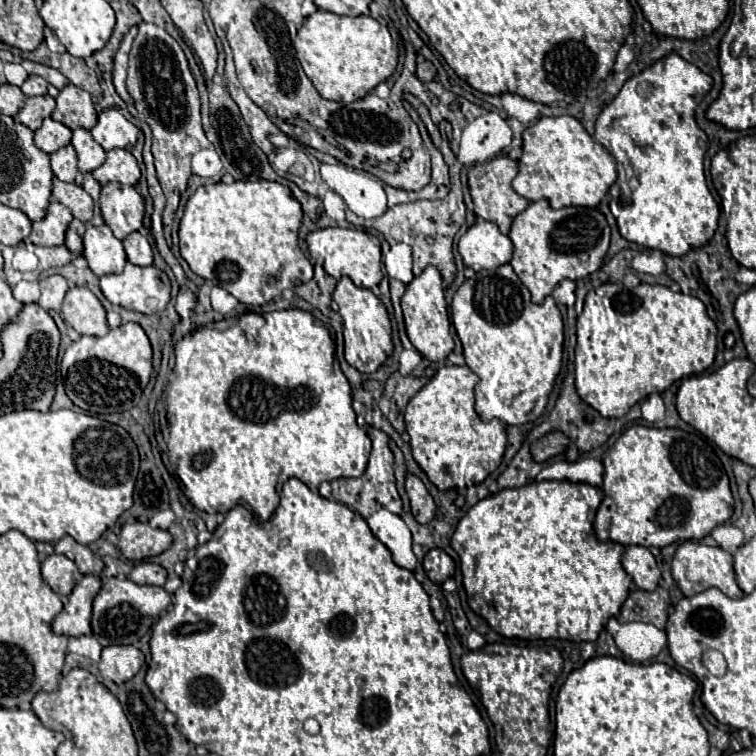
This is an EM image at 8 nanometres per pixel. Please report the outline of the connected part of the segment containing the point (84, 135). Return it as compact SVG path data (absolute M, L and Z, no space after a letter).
M75 128L71 144L79 156L79 170L81 172L91 172L105 162L105 150L93 140L89 130Z

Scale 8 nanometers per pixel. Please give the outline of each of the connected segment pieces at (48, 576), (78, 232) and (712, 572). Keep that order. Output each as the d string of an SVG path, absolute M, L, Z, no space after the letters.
M63 554L47 556L41 562L41 574L51 590L55 590L59 596L67 596L81 578L75 562Z
M73 218L73 222L71 222L71 224L69 224L69 228L67 228L65 246L67 246L75 256L79 256L79 254L81 254L81 250L83 250L83 244L81 244L83 234L85 234L85 224L83 224L81 220Z
M683 542L675 550L675 556L673 556L673 562L671 562L671 574L673 574L675 584L679 586L679 590L685 596L695 596L695 594L715 586L723 594L727 594L729 598L735 598L735 600L743 598L743 592L737 586L735 572L733 572L733 556L725 550L721 550L721 548L711 548L711 546L705 546L705 544L699 544L699 542Z

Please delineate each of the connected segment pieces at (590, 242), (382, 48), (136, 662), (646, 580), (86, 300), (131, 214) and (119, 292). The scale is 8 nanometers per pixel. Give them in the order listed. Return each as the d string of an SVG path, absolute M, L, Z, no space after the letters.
M547 200L531 202L513 218L509 238L513 242L511 266L519 280L529 288L531 300L541 304L561 280L581 280L599 270L609 248L609 224L597 208L549 208Z
M317 10L305 18L295 40L297 58L303 72L313 82L315 90L325 100L355 102L369 94L379 82L396 71L398 48L391 42L387 26L381 26L371 16L337 16L327 10Z
M107 646L101 652L99 672L105 680L123 684L139 672L143 662L145 656L135 646Z
M627 546L623 556L623 568L633 578L635 586L645 592L653 592L661 578L655 556L645 546Z
M73 286L63 300L63 320L81 336L105 336L109 332L105 308L89 288Z
M109 182L101 188L101 214L111 232L123 240L143 224L143 198L133 186Z
M127 264L121 274L101 276L101 292L111 304L117 304L117 306L123 306L127 310L141 312L141 314L157 314L169 304L171 284L169 284L167 274L155 266L141 268L135 264Z

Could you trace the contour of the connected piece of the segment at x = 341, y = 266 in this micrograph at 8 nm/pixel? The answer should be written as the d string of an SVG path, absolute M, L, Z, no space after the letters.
M323 228L323 230L311 232L305 240L311 256L315 260L321 260L325 272L335 280L339 280L341 276L349 276L353 284L359 288L373 288L383 280L381 248L379 248L377 236L357 228Z

